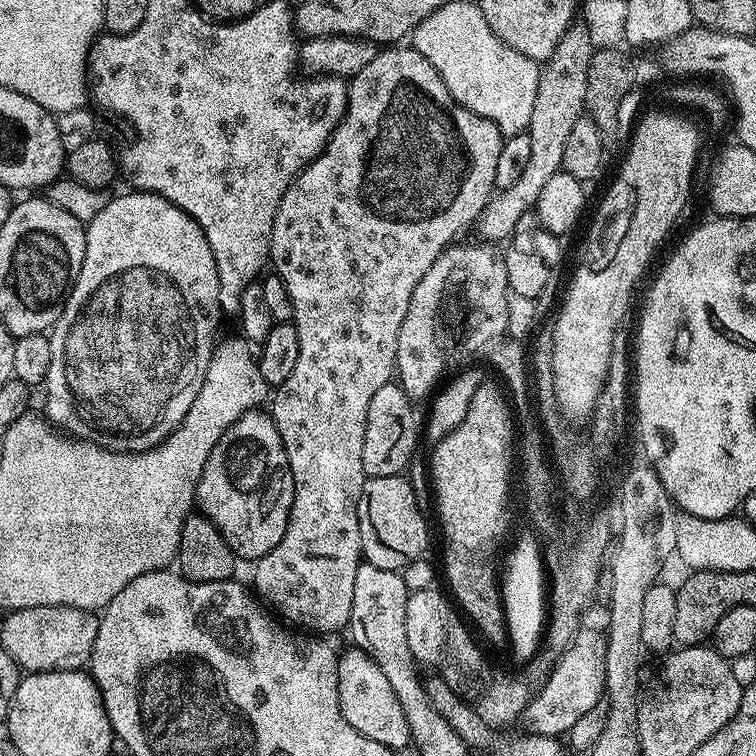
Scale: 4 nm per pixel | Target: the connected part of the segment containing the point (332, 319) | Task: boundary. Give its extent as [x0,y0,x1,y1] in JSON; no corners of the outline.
[253,46,505,634]

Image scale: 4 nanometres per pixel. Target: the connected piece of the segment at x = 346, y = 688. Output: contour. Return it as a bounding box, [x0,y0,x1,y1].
[336,646,412,752]

